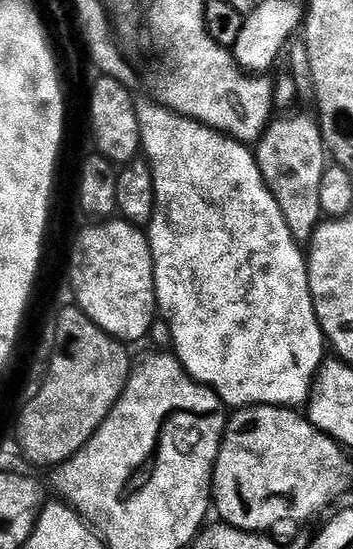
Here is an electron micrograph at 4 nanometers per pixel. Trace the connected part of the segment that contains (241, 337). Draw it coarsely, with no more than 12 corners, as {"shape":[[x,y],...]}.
{"shape":[[151,104],[145,233],[173,353],[299,408],[307,259],[250,145]]}

